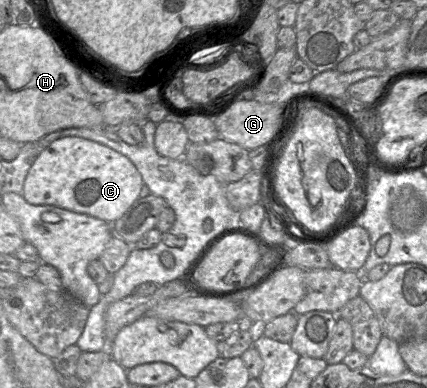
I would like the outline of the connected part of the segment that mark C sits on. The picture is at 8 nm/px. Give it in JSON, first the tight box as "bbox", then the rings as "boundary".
{"bbox":[23,137,144,223],"boundary":[[[61,137],[30,167],[23,197],[32,205],[52,205],[114,223],[140,197],[144,185],[135,165],[121,153],[92,140]]]}

